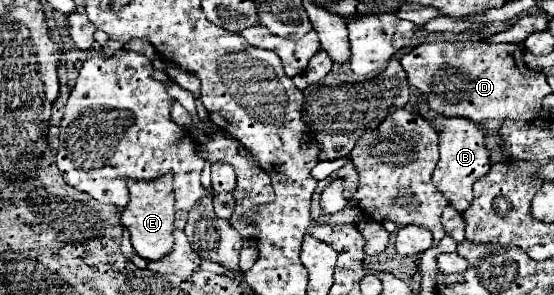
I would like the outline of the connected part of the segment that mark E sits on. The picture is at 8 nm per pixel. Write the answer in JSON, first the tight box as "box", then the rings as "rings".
{"box":[121,174,175,260],"rings":[[[165,174],[165,176],[161,176],[157,180],[149,180],[149,182],[137,182],[137,180],[127,182],[131,202],[121,216],[121,224],[125,228],[129,228],[133,248],[145,260],[161,260],[175,246],[175,238],[173,238],[175,196],[173,196],[173,184],[171,182],[173,182],[171,174]]]}

